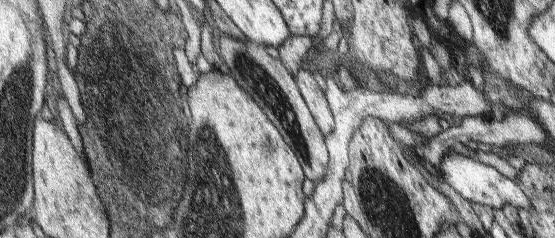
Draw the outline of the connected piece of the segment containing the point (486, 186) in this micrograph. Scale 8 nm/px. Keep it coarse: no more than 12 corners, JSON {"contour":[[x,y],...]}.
{"contour":[[453,152],[443,182],[467,202],[501,209],[531,203],[496,169]]}

